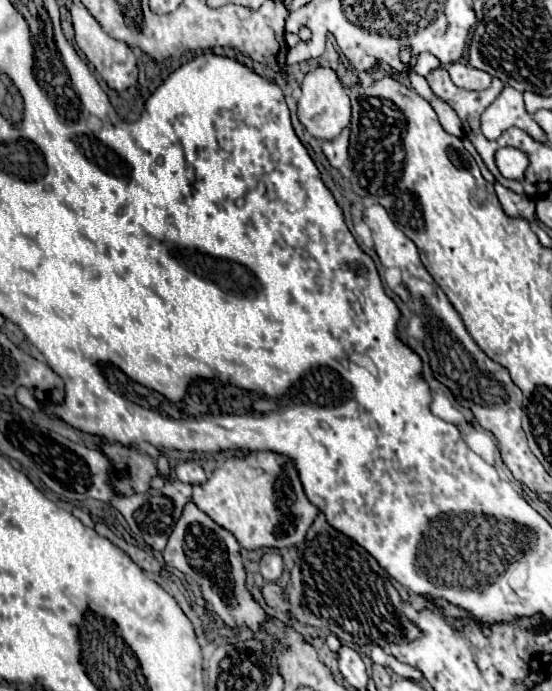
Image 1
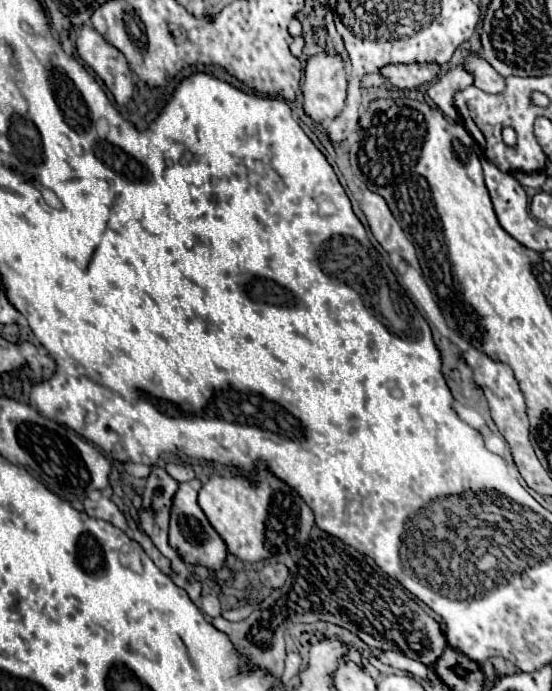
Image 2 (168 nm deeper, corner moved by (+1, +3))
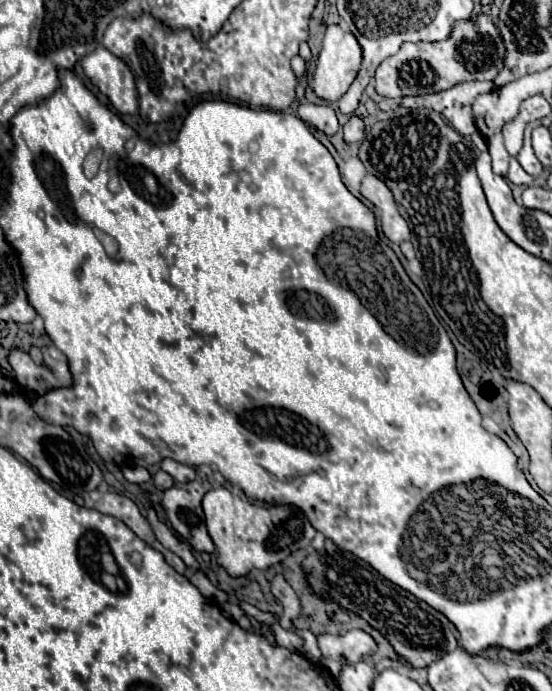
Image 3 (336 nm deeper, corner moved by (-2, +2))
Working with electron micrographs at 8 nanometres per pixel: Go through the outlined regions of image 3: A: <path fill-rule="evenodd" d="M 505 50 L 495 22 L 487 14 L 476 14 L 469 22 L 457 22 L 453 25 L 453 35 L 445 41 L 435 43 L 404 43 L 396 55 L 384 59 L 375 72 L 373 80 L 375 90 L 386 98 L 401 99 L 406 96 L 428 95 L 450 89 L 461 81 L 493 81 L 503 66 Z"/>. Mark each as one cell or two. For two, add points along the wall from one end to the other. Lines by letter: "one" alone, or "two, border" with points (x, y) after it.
A: one

